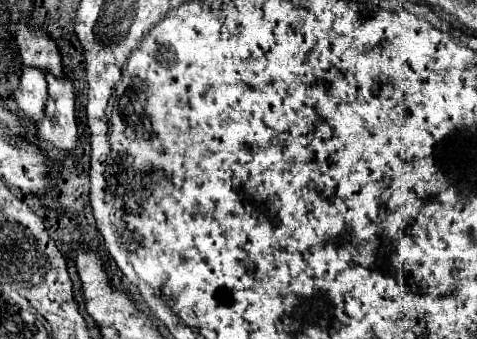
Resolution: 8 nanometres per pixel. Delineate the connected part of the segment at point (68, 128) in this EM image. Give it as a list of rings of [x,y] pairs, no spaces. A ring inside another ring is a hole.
[[[46,75],[48,81],[48,101],[46,101],[46,115],[42,115],[42,123],[38,123],[40,139],[46,147],[58,147],[60,151],[72,151],[76,147],[76,117],[74,117],[74,83],[68,77],[54,77]]]

